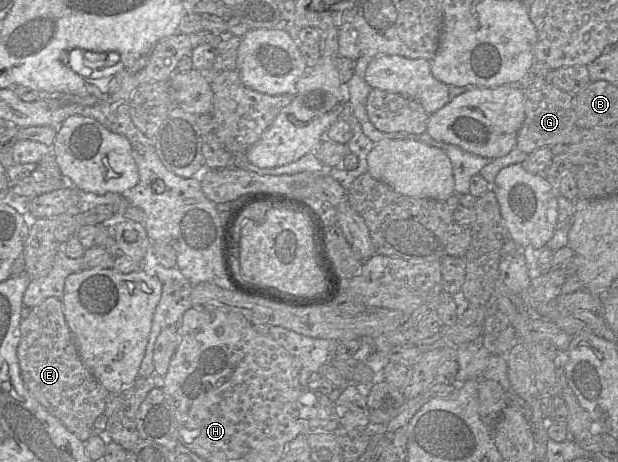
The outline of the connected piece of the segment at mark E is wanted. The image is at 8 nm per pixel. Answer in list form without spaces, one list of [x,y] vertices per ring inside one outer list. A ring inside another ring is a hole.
[[[49,297],[31,308],[29,315],[19,325],[17,357],[21,377],[30,394],[82,442],[92,435],[95,420],[104,412],[108,391],[97,381],[81,360],[73,335],[65,320],[61,299]]]

